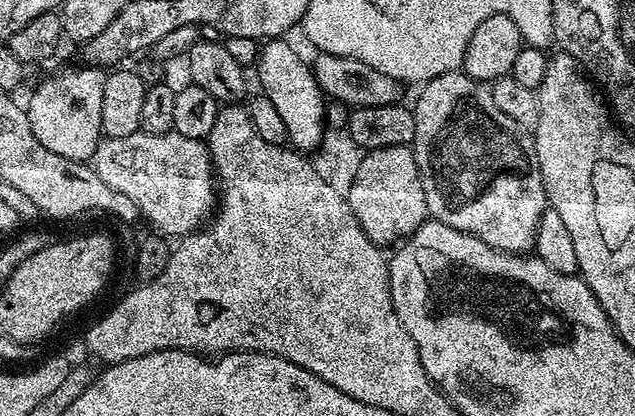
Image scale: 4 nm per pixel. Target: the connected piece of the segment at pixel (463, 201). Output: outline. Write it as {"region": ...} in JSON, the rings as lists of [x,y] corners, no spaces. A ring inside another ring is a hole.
{"region":[[[461,70],[435,76],[420,90],[417,103],[411,106],[415,124],[411,149],[419,168],[429,218],[459,232],[467,232],[505,254],[532,251],[539,220],[547,208],[532,137],[495,105],[486,83],[475,80]]]}

